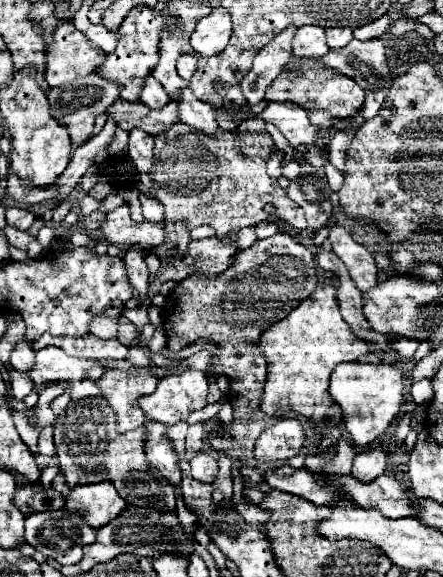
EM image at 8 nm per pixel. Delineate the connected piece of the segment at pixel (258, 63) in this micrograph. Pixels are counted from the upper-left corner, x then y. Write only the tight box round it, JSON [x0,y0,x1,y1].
[242,25,296,103]

